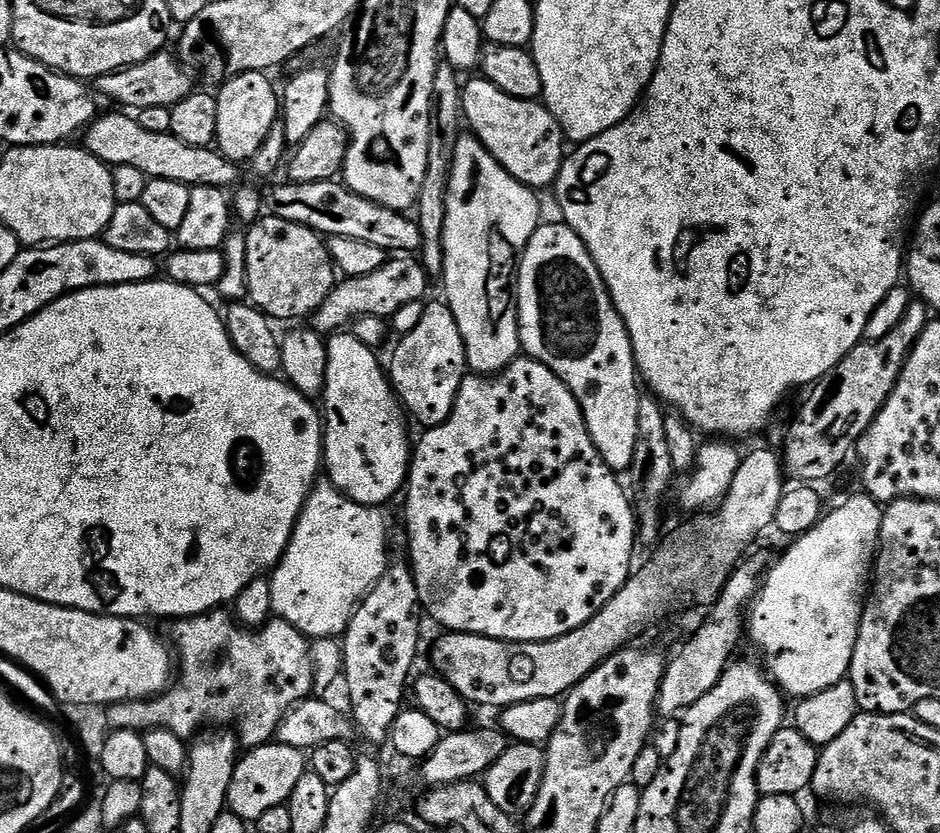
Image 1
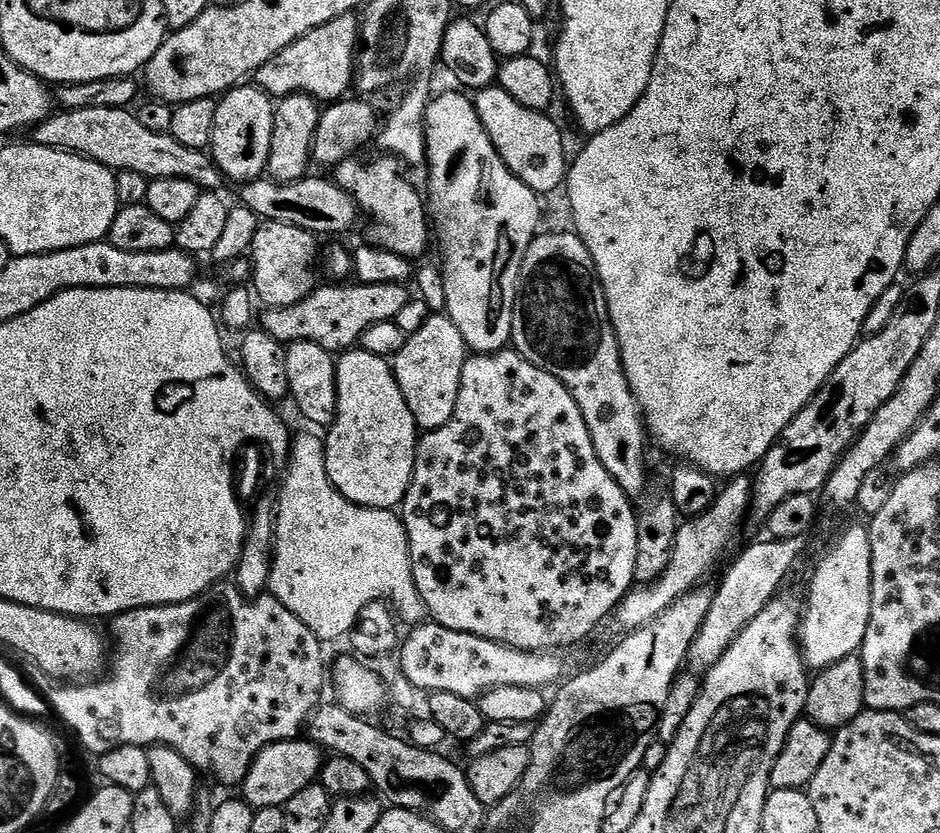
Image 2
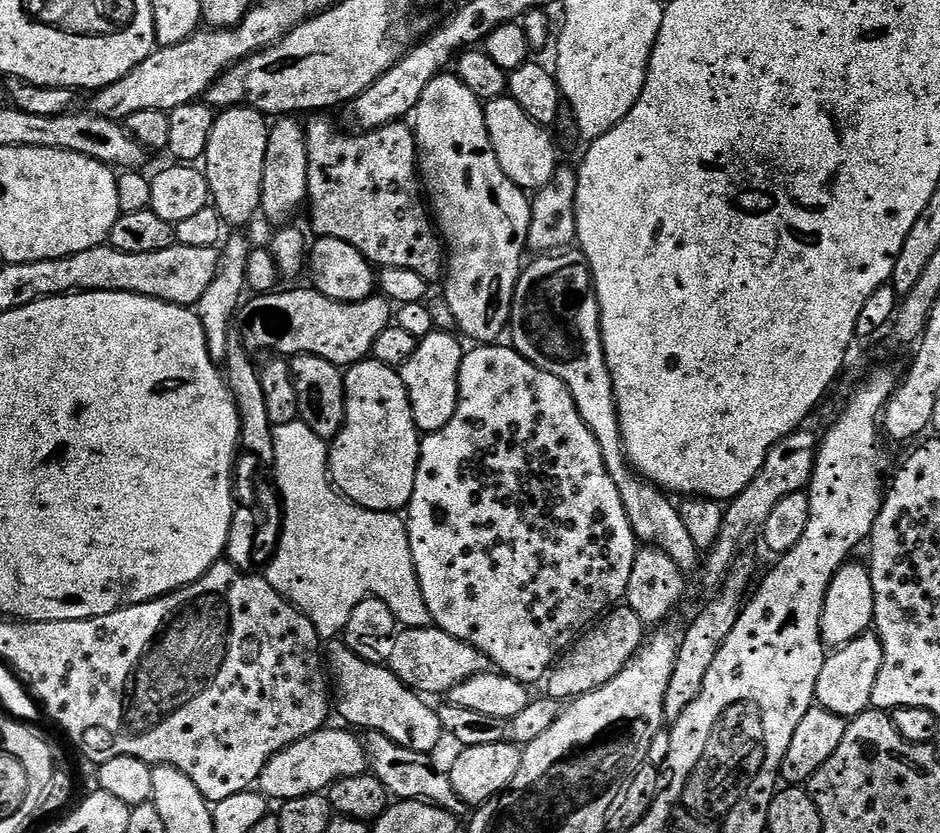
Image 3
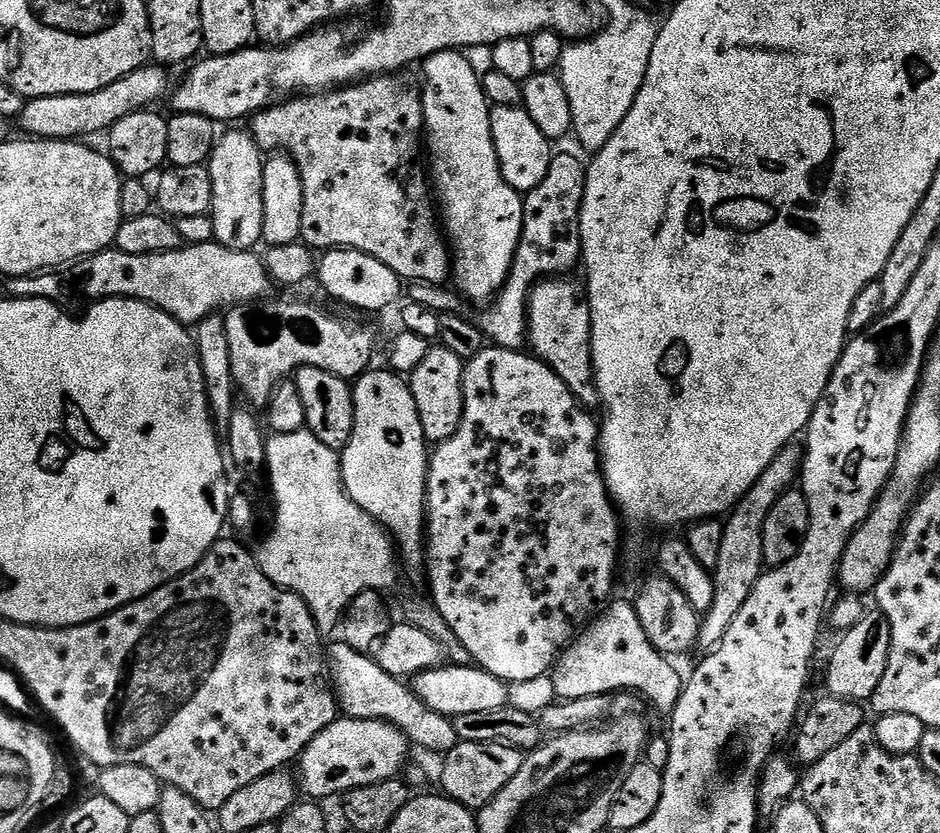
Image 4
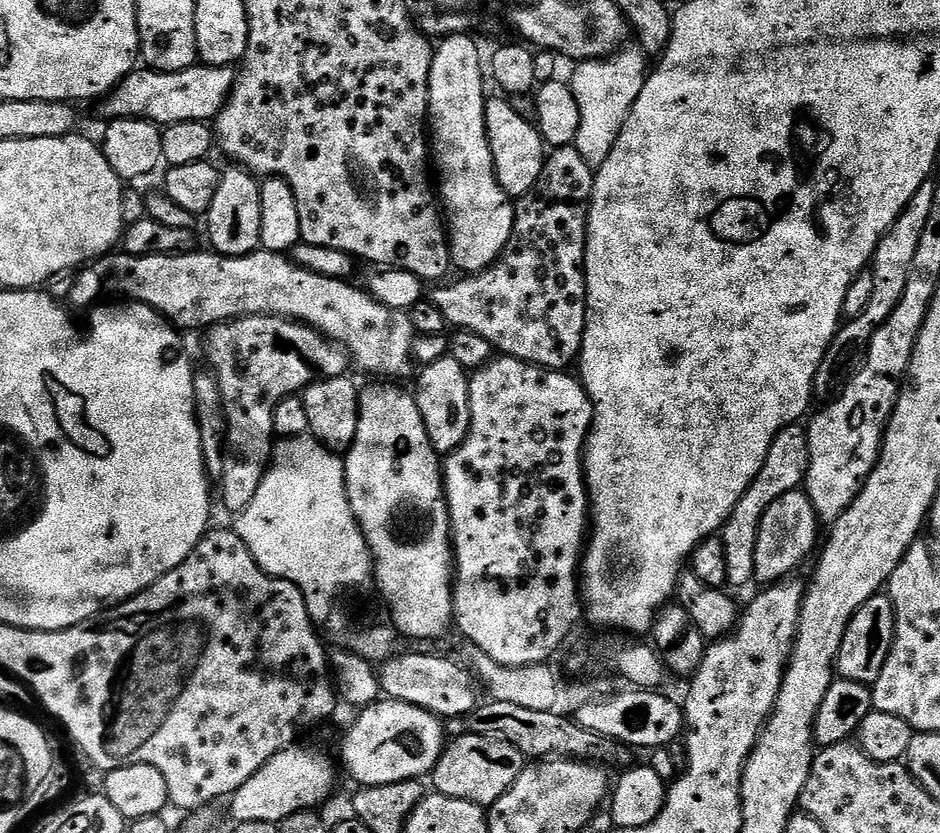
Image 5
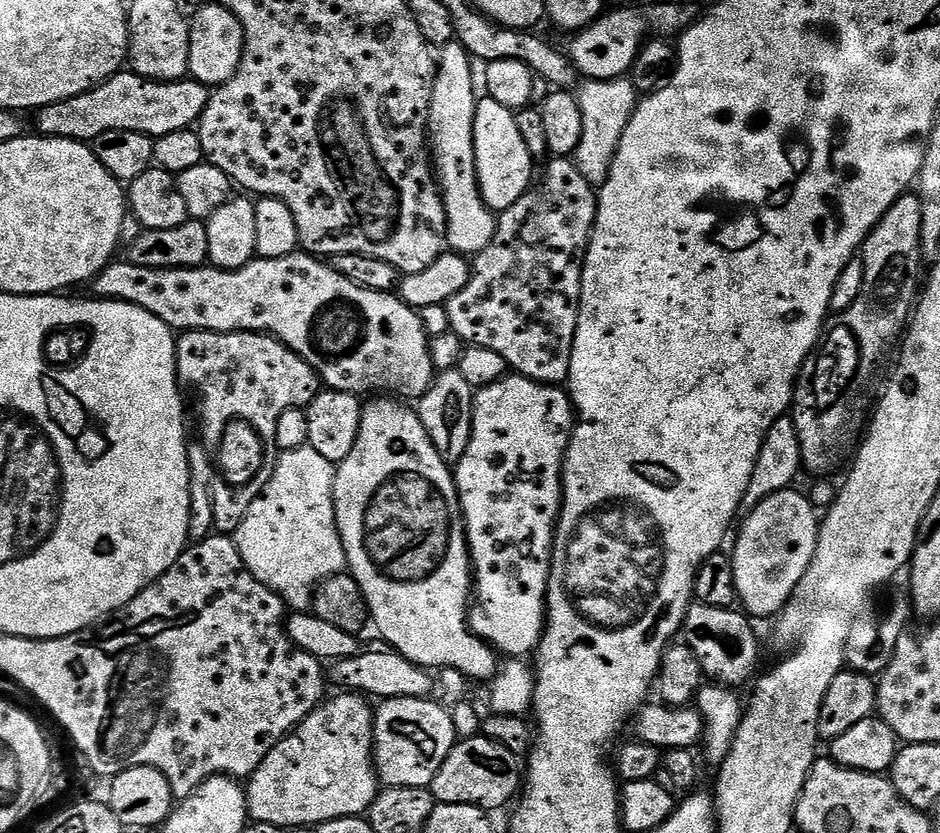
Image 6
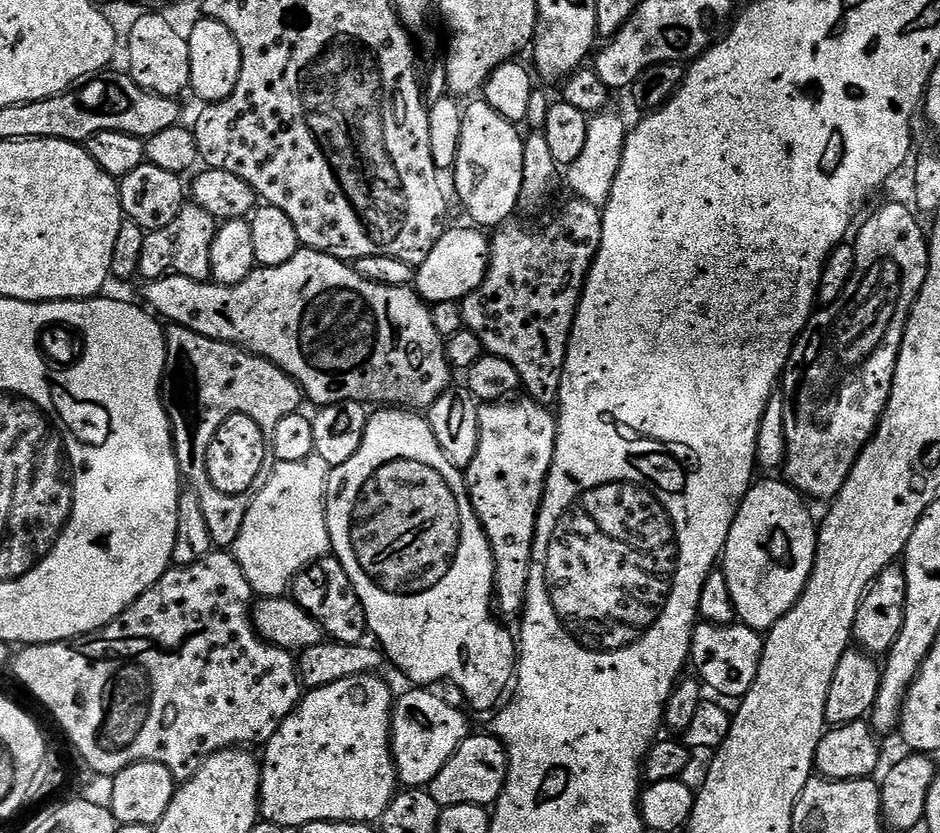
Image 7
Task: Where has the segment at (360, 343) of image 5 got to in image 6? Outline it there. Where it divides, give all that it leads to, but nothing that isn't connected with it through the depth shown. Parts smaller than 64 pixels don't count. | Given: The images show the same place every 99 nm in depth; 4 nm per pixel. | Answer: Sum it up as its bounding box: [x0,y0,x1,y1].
[91,250,438,402]

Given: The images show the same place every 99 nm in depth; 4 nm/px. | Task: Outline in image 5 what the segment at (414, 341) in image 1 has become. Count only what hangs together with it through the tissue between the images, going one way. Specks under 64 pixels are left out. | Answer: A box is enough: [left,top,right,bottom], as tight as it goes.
[414,354,470,454]

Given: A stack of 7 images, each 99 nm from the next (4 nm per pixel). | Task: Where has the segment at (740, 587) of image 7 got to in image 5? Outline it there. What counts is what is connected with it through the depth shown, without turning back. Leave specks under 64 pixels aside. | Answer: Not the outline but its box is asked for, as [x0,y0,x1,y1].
[754,490,818,582]

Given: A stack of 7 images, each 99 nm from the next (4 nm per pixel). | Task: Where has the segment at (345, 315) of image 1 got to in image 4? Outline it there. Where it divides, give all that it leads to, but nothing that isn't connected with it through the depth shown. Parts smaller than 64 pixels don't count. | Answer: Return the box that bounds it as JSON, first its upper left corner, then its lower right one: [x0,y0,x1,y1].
[223,298,376,410]

